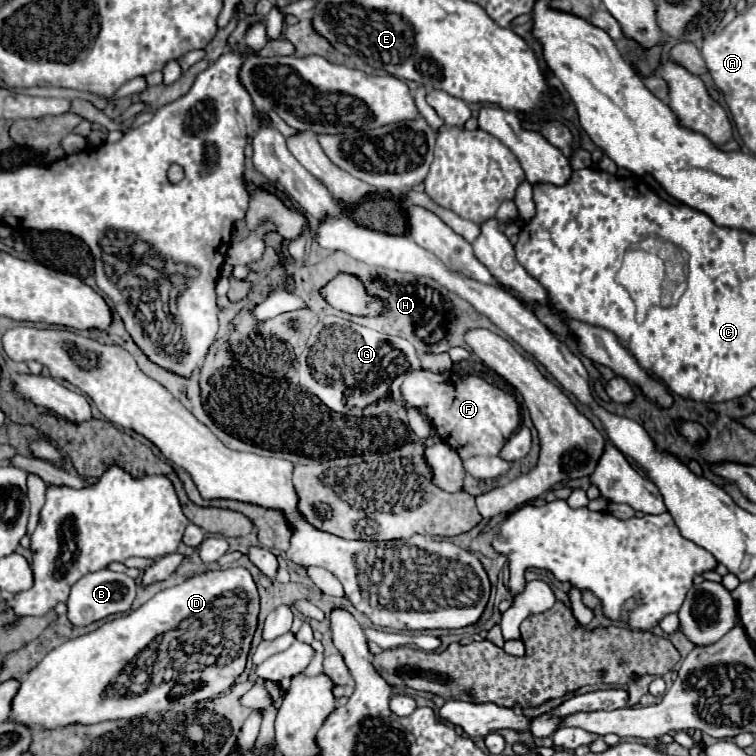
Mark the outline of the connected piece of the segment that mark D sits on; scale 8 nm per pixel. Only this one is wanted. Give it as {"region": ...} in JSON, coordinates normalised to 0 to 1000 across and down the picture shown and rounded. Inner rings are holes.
{"region":[[[324,750],[284,753],[255,761],[237,774],[210,782],[184,806],[171,808],[152,821],[136,824],[126,835],[91,845],[38,888],[15,927],[12,951],[36,959],[36,964],[78,964],[89,959],[126,959],[144,951],[176,951],[197,940],[218,943],[247,930],[276,927],[306,911],[321,890],[332,848],[343,824],[343,784],[332,758]],[[261,903],[255,919],[226,917],[229,909]]]}

